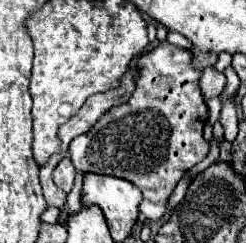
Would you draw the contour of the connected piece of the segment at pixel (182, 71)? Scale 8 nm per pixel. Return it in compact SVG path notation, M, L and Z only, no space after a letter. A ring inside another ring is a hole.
M161 42L151 52L143 54L137 60L139 68L139 80L135 86L133 96L121 104L107 110L89 132L73 138L69 158L79 172L95 172L95 174L109 174L123 180L133 182L143 192L143 202L139 206L141 214L147 220L159 220L167 212L167 200L177 186L177 182L183 178L185 170L195 166L207 156L209 144L203 140L203 126L207 124L207 104L199 90L199 70L193 70L191 66L191 52L177 48L169 42Z

